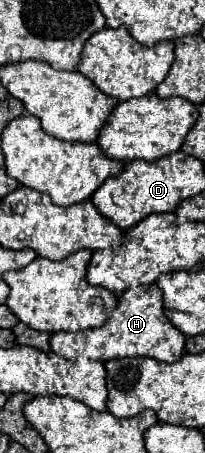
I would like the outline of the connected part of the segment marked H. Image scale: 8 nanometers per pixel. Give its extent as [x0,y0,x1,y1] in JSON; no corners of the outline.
[51,284,185,362]

